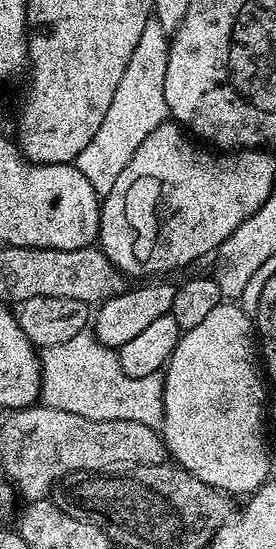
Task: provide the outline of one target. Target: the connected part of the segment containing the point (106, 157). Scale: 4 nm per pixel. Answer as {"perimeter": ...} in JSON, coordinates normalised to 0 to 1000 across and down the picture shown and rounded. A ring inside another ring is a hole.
{"perimeter":[[[547,33],[533,47],[518,47],[518,62],[489,84],[489,98],[475,98],[475,113],[460,113],[460,128],[446,128],[446,142],[431,142],[431,157],[417,157],[417,179],[402,179],[402,193],[388,193],[388,209],[359,237],[344,237],[344,251],[301,266],[301,273],[272,293],[279,308],[344,339],[355,359],[380,359],[417,339],[431,317],[475,295],[489,273],[504,273],[518,251],[547,244],[583,226],[601,224],[612,195],[598,177],[598,144],[605,142],[605,106],[612,104],[616,64],[576,47],[565,33]]]}

